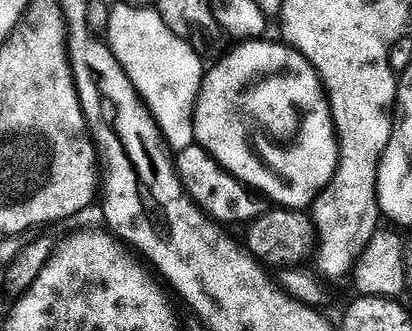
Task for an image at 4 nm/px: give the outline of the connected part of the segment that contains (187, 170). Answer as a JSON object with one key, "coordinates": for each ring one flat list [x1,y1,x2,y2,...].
{"coordinates":[[195,145,177,152,176,166,178,177,182,181,186,194,215,223,219,225,227,225,226,223,249,225,264,212,263,200,246,184,241,183,236,176,223,169,204,148]]}

